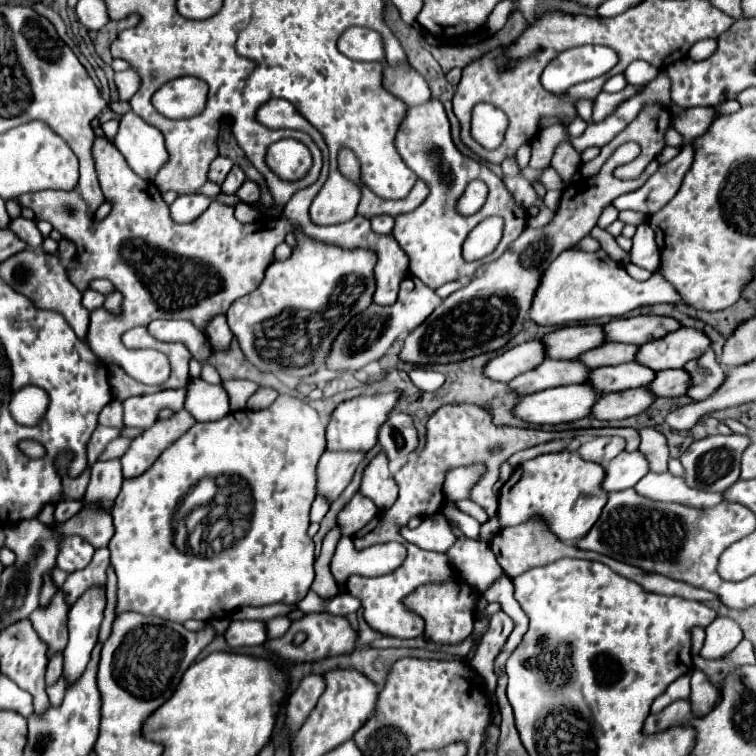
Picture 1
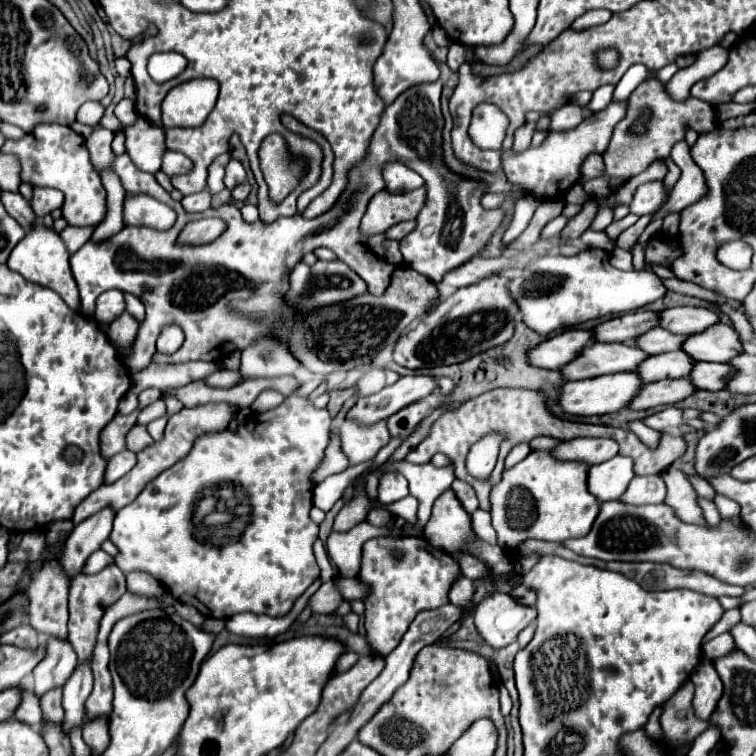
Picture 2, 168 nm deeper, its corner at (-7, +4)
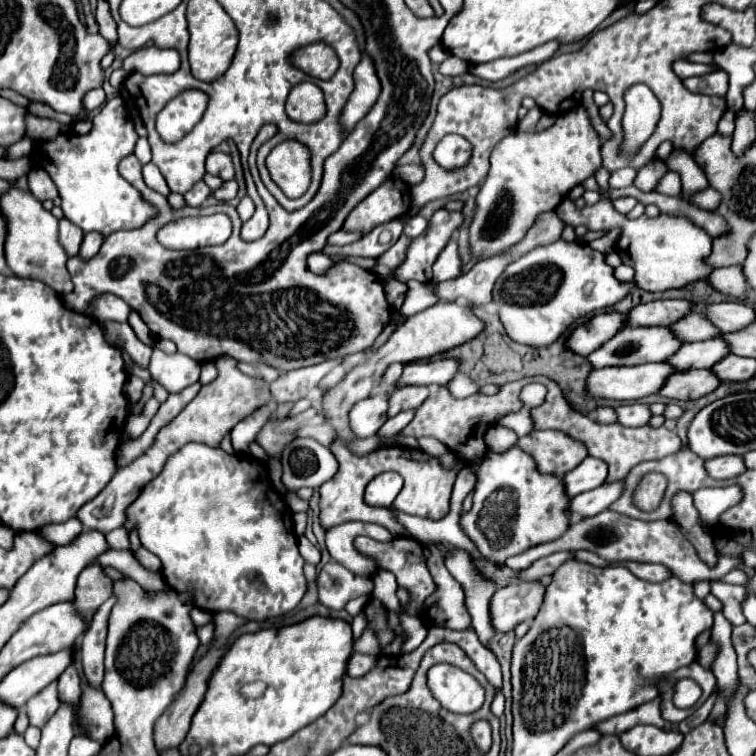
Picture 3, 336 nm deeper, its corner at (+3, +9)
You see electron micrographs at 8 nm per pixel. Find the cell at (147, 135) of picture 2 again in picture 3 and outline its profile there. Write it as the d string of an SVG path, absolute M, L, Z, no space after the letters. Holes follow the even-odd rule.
M139 138L139 140L137 140L135 156L137 156L137 160L139 160L141 164L151 162L151 150L149 150L149 144L147 144L147 138Z

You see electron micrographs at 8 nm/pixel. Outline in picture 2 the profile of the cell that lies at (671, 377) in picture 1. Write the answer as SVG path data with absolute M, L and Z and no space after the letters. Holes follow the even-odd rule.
M695 363L689 379L691 383L695 383L697 389L721 391L731 375L733 367L729 367L727 363Z

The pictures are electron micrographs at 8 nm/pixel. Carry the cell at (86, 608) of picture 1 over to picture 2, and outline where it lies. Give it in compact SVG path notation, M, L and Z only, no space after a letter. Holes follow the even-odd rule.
M87 659L87 663L79 663L75 667L71 679L67 679L63 687L63 709L65 709L63 729L67 733L73 725L83 723L83 707L85 699L91 693L91 687L93 687L93 671L91 671L91 659Z

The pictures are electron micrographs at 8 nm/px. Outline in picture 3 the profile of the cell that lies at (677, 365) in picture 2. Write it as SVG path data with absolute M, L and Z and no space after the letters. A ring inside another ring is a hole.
M713 338L705 342L689 342L683 344L673 358L667 362L675 366L677 370L691 370L691 368L711 368L715 366L721 358L729 356L729 344L723 338Z

